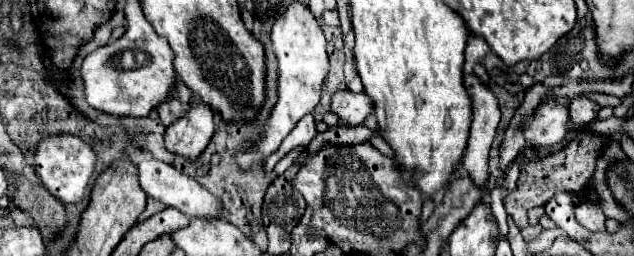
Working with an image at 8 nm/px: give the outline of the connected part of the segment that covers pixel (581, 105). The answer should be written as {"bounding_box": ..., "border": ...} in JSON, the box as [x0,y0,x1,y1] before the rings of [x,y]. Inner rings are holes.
{"bounding_box":[569,98,601,124],"border":[[[573,98],[569,104],[569,116],[573,124],[587,124],[597,118],[601,106],[589,98]]]}

